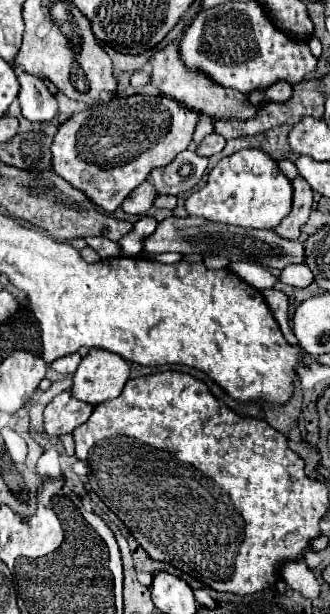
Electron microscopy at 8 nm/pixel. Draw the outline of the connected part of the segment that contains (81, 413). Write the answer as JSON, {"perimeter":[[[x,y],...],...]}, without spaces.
{"perimeter":[[[64,391],[48,403],[44,411],[44,429],[52,437],[72,433],[76,427],[88,421],[92,409],[92,405],[82,403],[80,399],[74,399],[70,391]]]}

